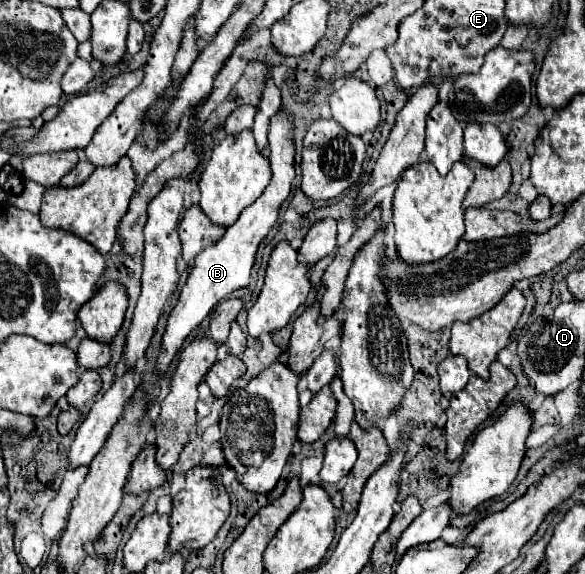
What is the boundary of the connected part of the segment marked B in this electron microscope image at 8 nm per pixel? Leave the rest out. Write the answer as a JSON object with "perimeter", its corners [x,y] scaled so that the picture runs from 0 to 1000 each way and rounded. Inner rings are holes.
{"perimeter":[[[456,138],[446,179],[439,186],[432,235],[436,235],[439,256],[450,263],[456,256],[456,232],[460,232],[463,319],[453,326],[450,340],[429,361],[422,361],[395,395],[388,395],[388,402],[385,402],[378,420],[371,420],[368,427],[357,427],[344,444],[337,444],[337,451],[330,458],[330,469],[326,469],[326,479],[320,483],[320,490],[316,490],[316,497],[309,503],[306,524],[296,535],[296,542],[289,549],[289,559],[285,559],[285,573],[279,580],[275,615],[272,615],[272,625],[268,625],[268,646],[272,650],[285,650],[289,646],[289,636],[299,625],[303,611],[309,608],[313,594],[340,570],[340,563],[361,545],[361,538],[374,524],[395,517],[405,503],[415,503],[415,500],[426,497],[426,479],[429,479],[429,465],[432,465],[432,455],[436,455],[439,430],[450,420],[450,413],[460,406],[460,399],[474,389],[477,361],[494,343],[497,315],[504,308],[504,294],[501,294],[504,263],[501,263],[501,246],[497,246],[501,207],[491,204],[487,193],[477,193],[477,186],[480,186],[480,159],[470,152],[470,145],[463,138]]]}

